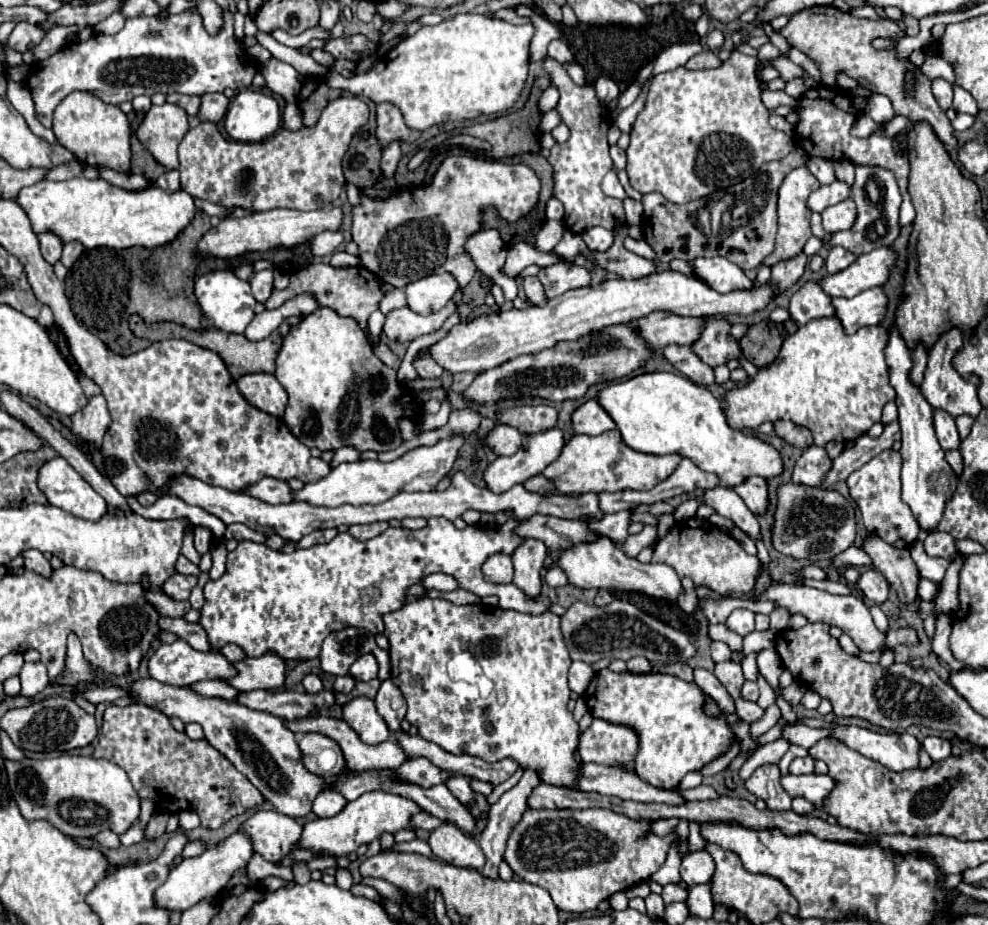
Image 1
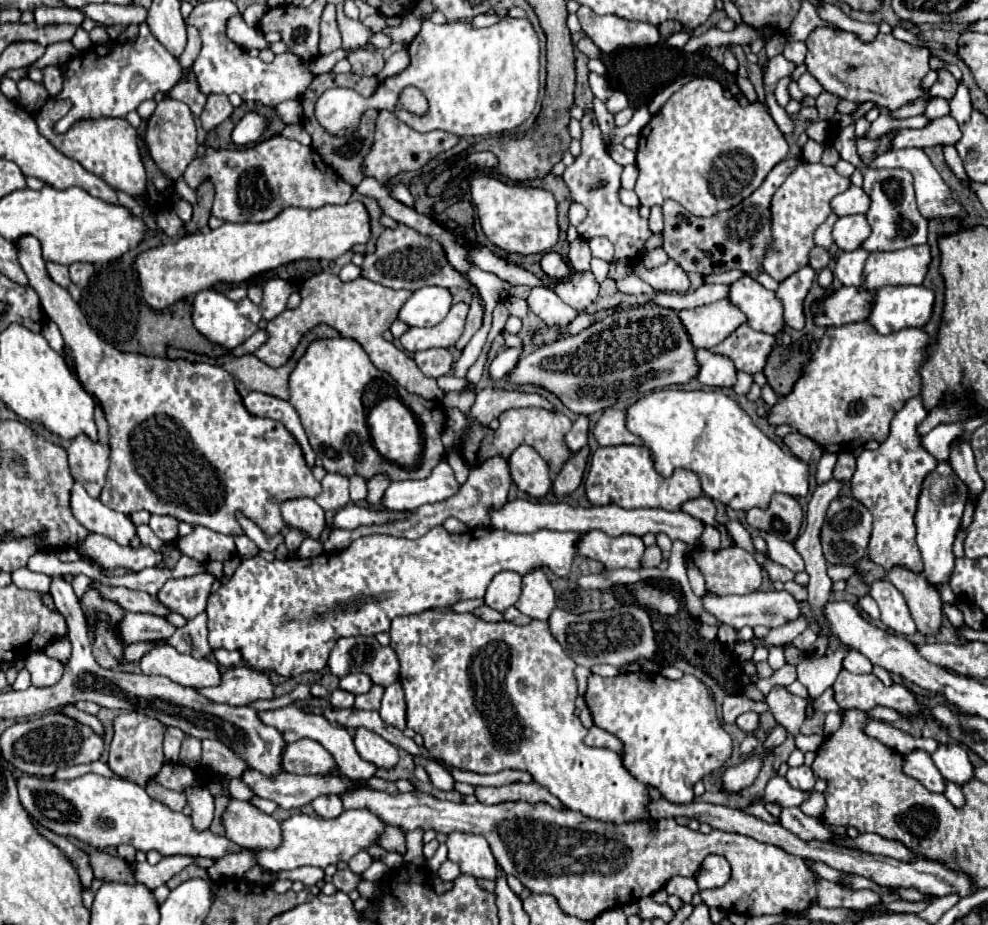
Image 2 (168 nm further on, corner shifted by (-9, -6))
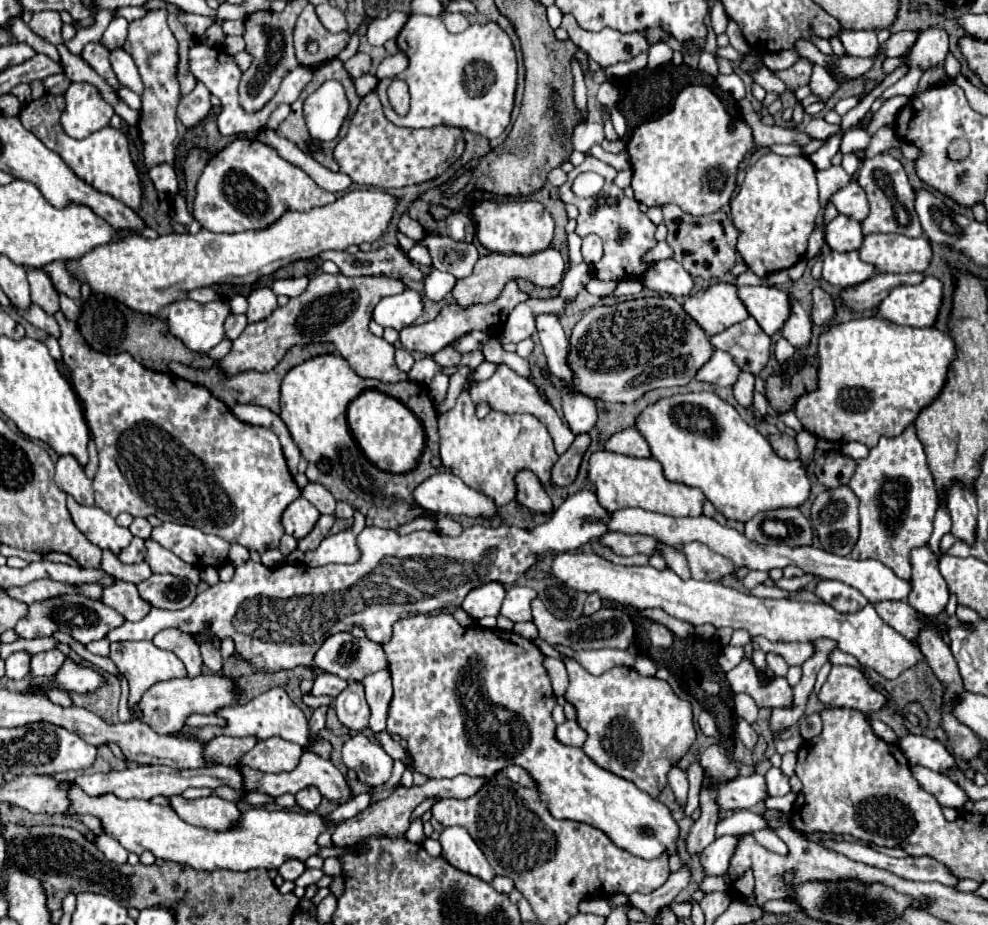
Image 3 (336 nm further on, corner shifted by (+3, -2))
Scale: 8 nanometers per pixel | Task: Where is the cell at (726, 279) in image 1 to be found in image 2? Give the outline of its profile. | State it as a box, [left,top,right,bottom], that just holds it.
[728,275,782,335]

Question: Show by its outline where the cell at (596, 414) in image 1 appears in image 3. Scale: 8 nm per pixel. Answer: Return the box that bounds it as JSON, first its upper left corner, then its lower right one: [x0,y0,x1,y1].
[606,429,652,457]

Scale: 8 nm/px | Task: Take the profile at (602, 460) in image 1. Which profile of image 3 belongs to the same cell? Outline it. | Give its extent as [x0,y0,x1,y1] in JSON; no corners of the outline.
[590,451,706,517]

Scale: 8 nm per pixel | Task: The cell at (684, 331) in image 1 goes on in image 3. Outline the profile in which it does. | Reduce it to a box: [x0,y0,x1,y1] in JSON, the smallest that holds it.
[684,283,750,337]

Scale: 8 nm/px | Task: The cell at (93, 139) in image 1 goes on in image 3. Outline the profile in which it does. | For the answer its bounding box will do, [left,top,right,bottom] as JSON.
[20,93,142,211]

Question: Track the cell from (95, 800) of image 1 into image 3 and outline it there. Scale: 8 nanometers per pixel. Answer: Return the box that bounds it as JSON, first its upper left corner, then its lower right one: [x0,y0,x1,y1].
[62,783,326,871]

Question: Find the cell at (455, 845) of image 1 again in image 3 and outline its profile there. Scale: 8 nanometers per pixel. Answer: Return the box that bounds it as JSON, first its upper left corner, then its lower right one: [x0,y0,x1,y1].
[440,827,496,883]

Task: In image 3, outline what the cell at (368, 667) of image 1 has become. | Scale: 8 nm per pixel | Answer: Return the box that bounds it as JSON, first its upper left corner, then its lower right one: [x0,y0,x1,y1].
[310,673,346,695]

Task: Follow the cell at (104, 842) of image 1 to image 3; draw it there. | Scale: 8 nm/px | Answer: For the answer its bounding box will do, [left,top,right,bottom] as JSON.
[98,833,128,863]

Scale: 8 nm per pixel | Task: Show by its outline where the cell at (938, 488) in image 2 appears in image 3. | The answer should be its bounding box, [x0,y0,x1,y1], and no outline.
[908,547,948,617]

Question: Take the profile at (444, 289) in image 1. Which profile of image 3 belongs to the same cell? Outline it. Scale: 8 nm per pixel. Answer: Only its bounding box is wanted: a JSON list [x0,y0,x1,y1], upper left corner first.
[372,289,422,331]

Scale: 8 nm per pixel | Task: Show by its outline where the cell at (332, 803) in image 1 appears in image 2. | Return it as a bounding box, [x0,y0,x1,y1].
[312,795,344,819]

